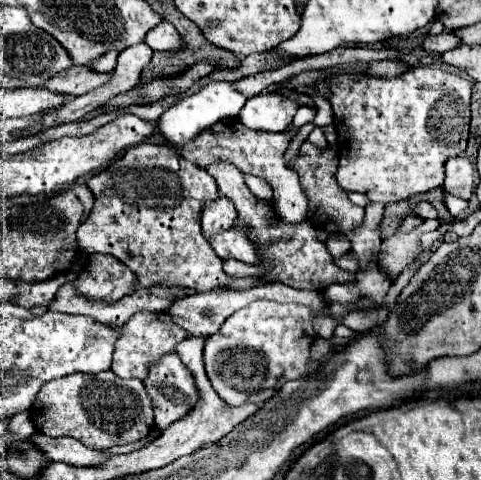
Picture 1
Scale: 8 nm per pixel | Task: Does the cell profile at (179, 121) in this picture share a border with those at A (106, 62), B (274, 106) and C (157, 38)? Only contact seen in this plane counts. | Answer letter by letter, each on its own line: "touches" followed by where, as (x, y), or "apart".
A: apart
B: touches (242, 107)
C: apart

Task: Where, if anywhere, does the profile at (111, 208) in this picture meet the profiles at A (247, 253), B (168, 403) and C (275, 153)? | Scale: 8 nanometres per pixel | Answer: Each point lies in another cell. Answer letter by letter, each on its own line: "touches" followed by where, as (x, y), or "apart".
A: touches (214, 250)
B: apart
C: touches (181, 156)

